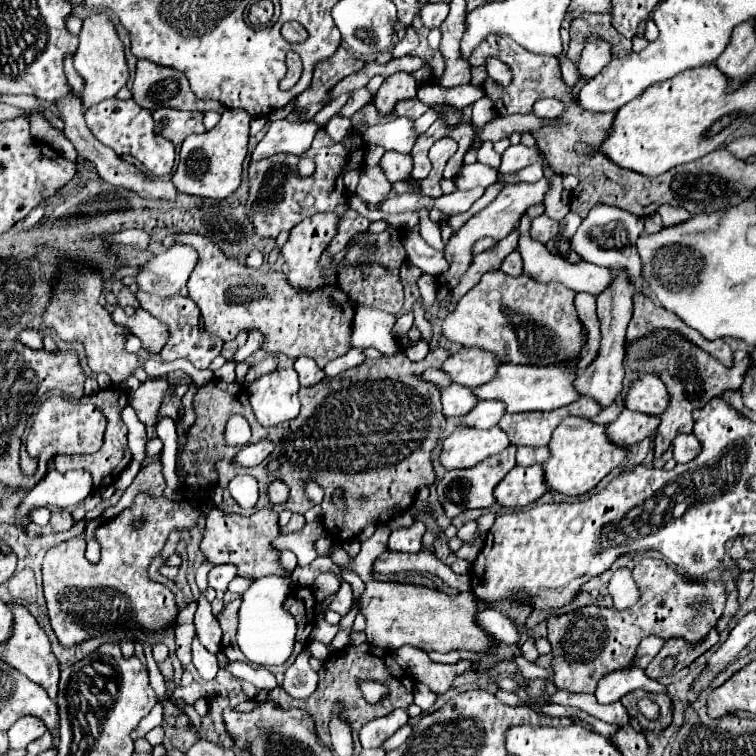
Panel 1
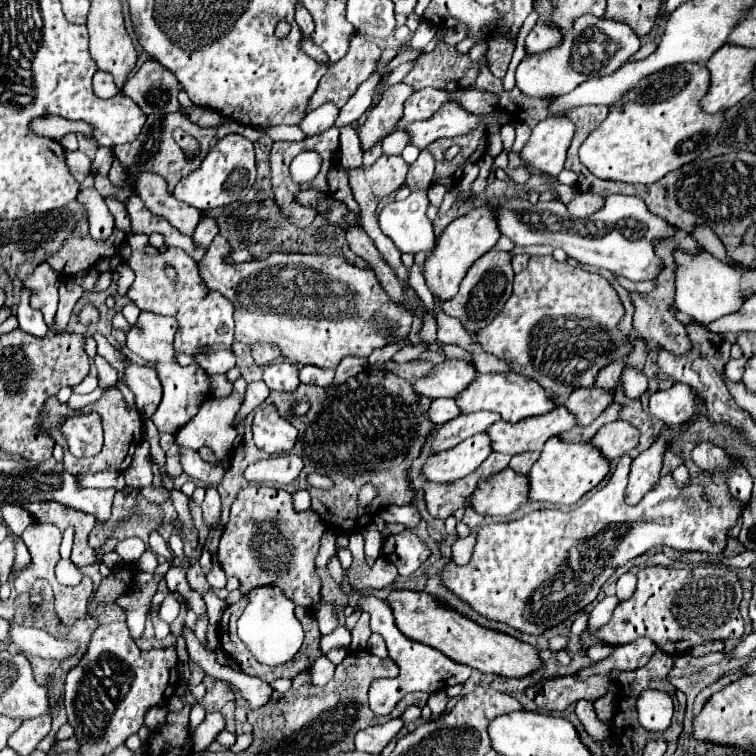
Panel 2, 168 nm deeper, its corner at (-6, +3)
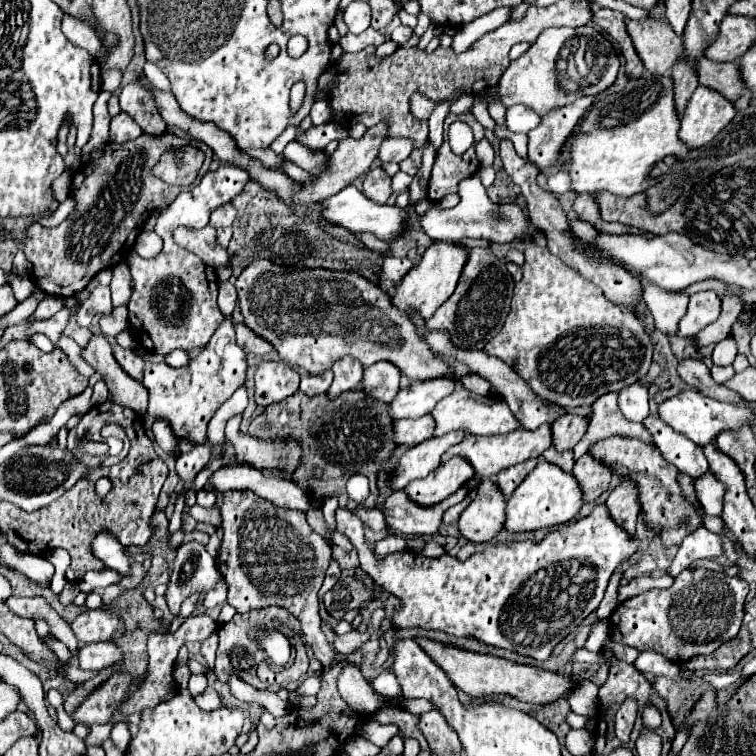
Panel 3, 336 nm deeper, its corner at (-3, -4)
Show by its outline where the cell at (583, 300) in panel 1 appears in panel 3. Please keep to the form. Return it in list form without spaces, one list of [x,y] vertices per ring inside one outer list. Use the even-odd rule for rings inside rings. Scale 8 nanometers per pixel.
[[[608,392],[592,404],[590,426],[588,426],[588,432],[584,434],[584,438],[578,442],[578,446],[574,446],[574,458],[586,454],[588,448],[592,444],[596,444],[598,440],[606,440],[610,436],[636,438],[636,440],[642,440],[644,444],[656,448],[652,434],[648,432],[648,428],[644,424],[630,422],[622,416],[622,412],[618,410],[616,398],[618,398],[618,392],[612,392],[612,394]]]

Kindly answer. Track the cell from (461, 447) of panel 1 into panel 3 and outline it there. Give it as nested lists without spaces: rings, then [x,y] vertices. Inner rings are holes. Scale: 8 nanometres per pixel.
[[[454,456],[448,462],[442,462],[426,478],[410,482],[404,488],[404,492],[410,496],[410,500],[414,500],[422,506],[430,506],[430,504],[438,504],[444,498],[448,498],[450,494],[454,494],[472,476],[474,476],[472,464],[462,456]]]

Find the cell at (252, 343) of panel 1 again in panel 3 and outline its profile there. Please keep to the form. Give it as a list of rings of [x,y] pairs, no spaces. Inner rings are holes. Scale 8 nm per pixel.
[[[182,348],[180,350],[174,350],[174,352],[170,352],[166,356],[166,364],[170,364],[170,366],[186,366],[188,362],[190,362],[190,356]]]

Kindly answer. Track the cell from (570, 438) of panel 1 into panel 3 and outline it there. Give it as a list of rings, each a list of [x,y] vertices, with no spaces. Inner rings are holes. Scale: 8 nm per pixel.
[[[540,458],[536,468],[524,478],[524,482],[508,498],[504,526],[510,532],[526,532],[544,526],[558,526],[572,520],[582,508],[582,504],[584,504],[584,494],[576,478],[572,474],[562,472],[556,464],[550,464],[544,458]]]

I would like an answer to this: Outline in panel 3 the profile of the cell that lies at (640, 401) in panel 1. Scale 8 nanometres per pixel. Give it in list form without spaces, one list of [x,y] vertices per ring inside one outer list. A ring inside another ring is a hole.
[[[688,388],[684,392],[680,392],[678,396],[672,396],[668,400],[664,400],[660,406],[658,406],[658,412],[660,412],[660,418],[670,426],[674,428],[676,432],[684,434],[686,438],[690,438],[694,444],[698,446],[706,446],[710,444],[710,440],[722,432],[722,430],[734,430],[734,428],[740,428],[742,424],[750,424],[750,406],[748,408],[742,408],[742,406],[734,406],[734,404],[726,404],[726,402],[718,402],[718,400],[712,400],[712,398],[706,398],[704,394],[700,394],[698,390],[694,388]]]

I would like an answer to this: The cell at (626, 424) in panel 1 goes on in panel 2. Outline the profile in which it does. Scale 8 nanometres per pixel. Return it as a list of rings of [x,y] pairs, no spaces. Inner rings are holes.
[[[613,421],[609,425],[603,425],[593,437],[593,445],[597,445],[597,449],[607,461],[621,457],[623,453],[631,451],[637,443],[639,431],[627,421]]]

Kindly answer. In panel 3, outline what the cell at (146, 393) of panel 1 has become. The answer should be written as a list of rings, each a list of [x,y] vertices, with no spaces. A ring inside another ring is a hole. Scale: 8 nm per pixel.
[[[92,336],[88,346],[82,352],[84,360],[104,378],[110,390],[110,398],[126,408],[132,408],[136,414],[144,414],[148,408],[148,390],[142,382],[130,378],[122,366],[116,362],[112,348],[104,336]]]

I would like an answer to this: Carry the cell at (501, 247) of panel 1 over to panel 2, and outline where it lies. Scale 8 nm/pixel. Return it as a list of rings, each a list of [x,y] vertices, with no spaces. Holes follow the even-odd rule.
[[[491,249],[487,251],[483,257],[479,257],[475,261],[475,265],[471,265],[471,269],[467,271],[465,279],[461,281],[459,293],[441,303],[441,311],[449,317],[455,317],[461,321],[461,325],[471,333],[477,335],[477,331],[485,329],[485,325],[489,325],[489,321],[493,321],[493,317],[497,317],[497,313],[501,313],[505,301],[511,297],[511,289],[513,289],[513,269],[511,269],[511,255],[505,251],[497,251]]]

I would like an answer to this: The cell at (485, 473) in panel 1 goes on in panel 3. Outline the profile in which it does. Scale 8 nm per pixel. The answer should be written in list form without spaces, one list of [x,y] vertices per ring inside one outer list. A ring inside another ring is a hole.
[[[462,486],[458,492],[454,492],[450,498],[442,500],[440,504],[422,506],[412,502],[404,490],[396,490],[386,502],[382,512],[386,514],[388,528],[392,528],[398,534],[436,534],[442,524],[442,514],[446,508],[458,504],[464,500],[464,496],[470,492],[468,486]]]

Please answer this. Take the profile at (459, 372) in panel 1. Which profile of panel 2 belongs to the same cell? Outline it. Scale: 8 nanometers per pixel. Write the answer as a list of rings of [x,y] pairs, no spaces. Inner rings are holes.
[[[445,359],[437,363],[425,377],[413,383],[413,391],[421,397],[439,399],[439,397],[457,397],[473,379],[477,369],[471,363],[459,359]]]

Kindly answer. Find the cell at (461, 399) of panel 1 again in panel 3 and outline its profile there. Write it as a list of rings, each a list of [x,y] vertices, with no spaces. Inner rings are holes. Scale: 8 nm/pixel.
[[[432,414],[420,418],[402,418],[396,420],[396,440],[402,446],[416,446],[428,438],[432,438],[436,422]]]

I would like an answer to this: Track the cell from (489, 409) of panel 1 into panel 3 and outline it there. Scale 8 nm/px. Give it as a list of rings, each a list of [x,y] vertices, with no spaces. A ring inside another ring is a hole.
[[[454,430],[454,432],[448,432],[446,436],[434,436],[434,438],[424,440],[422,444],[414,446],[414,448],[410,448],[400,458],[400,464],[390,478],[392,488],[402,490],[402,488],[406,488],[408,482],[428,476],[434,468],[438,468],[442,454],[448,448],[456,446],[464,436],[466,436],[464,430]]]

